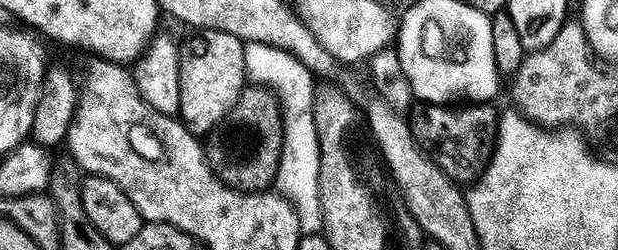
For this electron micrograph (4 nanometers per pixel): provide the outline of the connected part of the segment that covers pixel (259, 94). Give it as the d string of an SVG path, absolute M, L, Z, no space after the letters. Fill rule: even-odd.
M247 88L230 111L228 121L209 135L205 147L206 161L216 177L230 190L239 194L269 191L269 186L278 181L282 146L285 144L283 127L284 114L275 95L265 88Z

